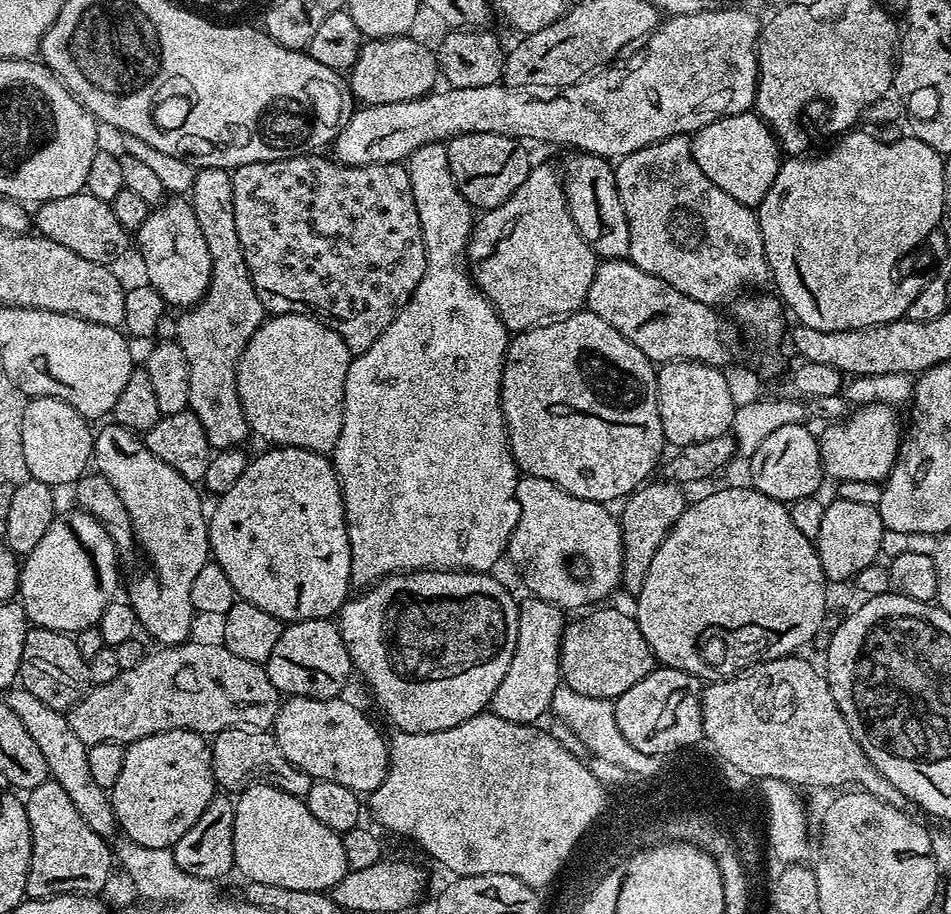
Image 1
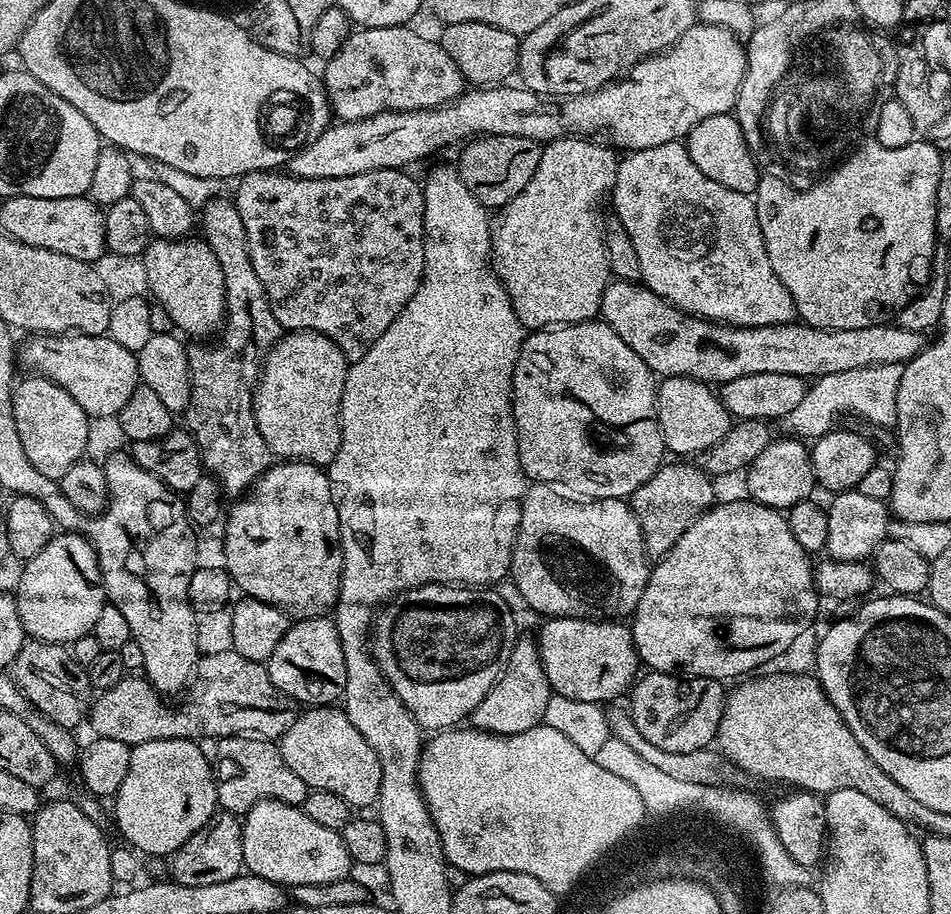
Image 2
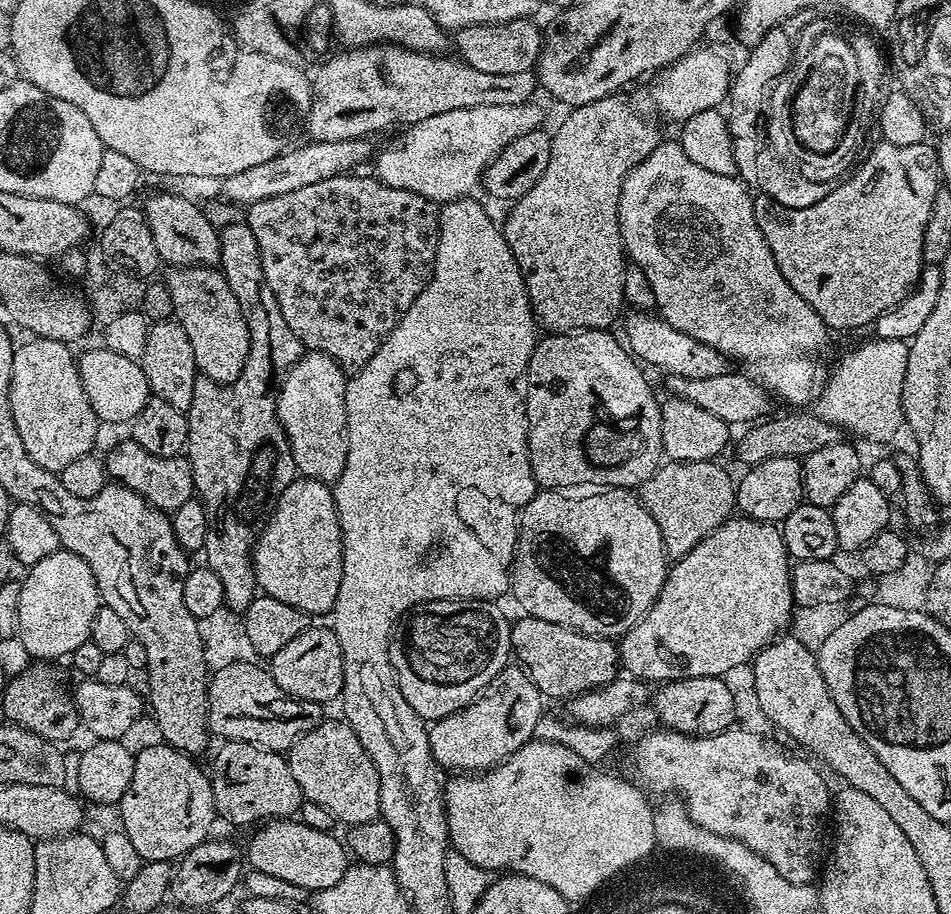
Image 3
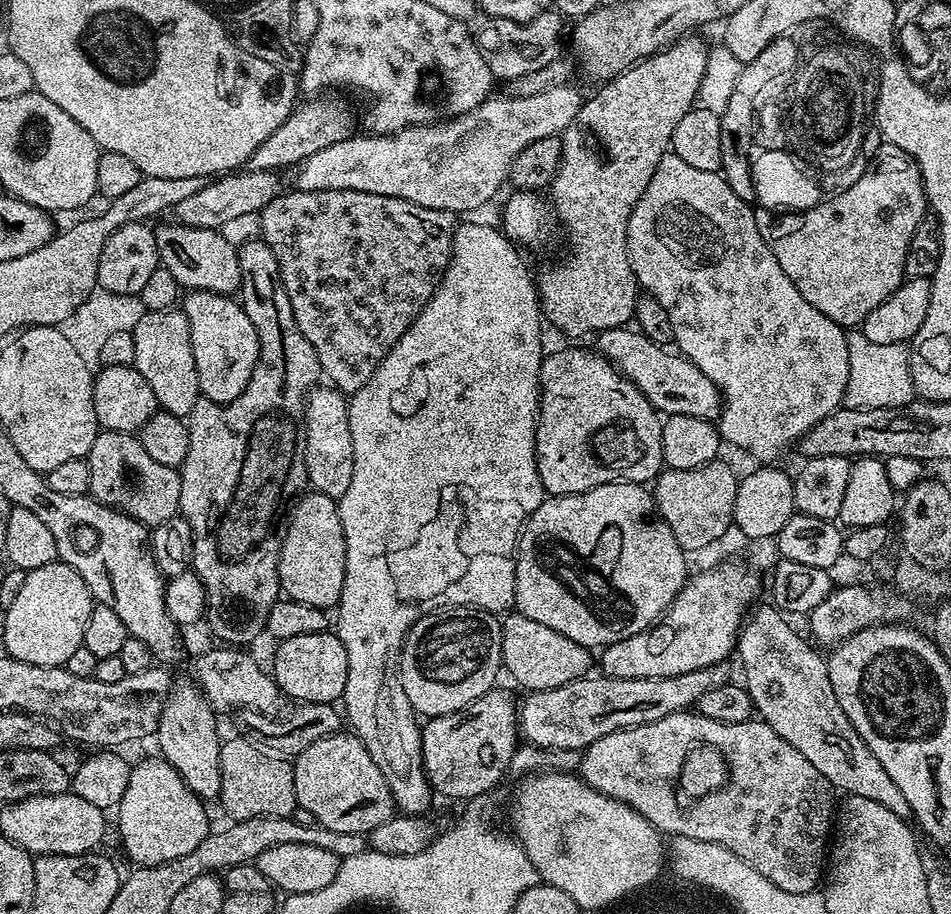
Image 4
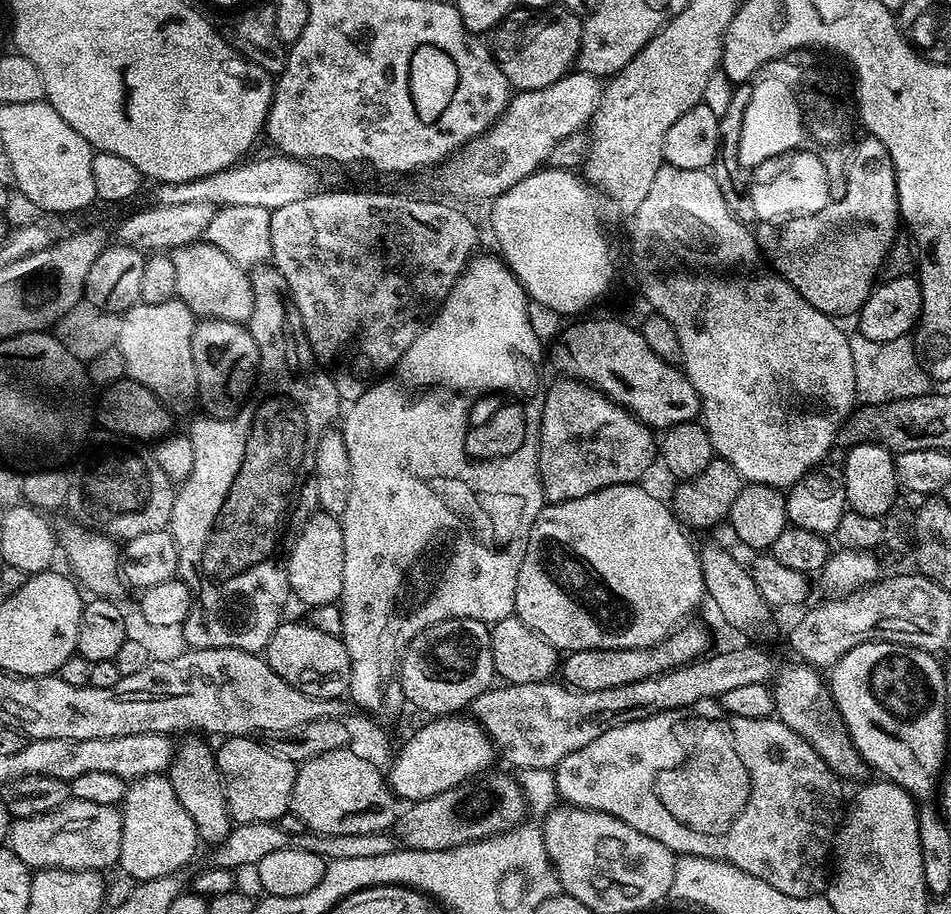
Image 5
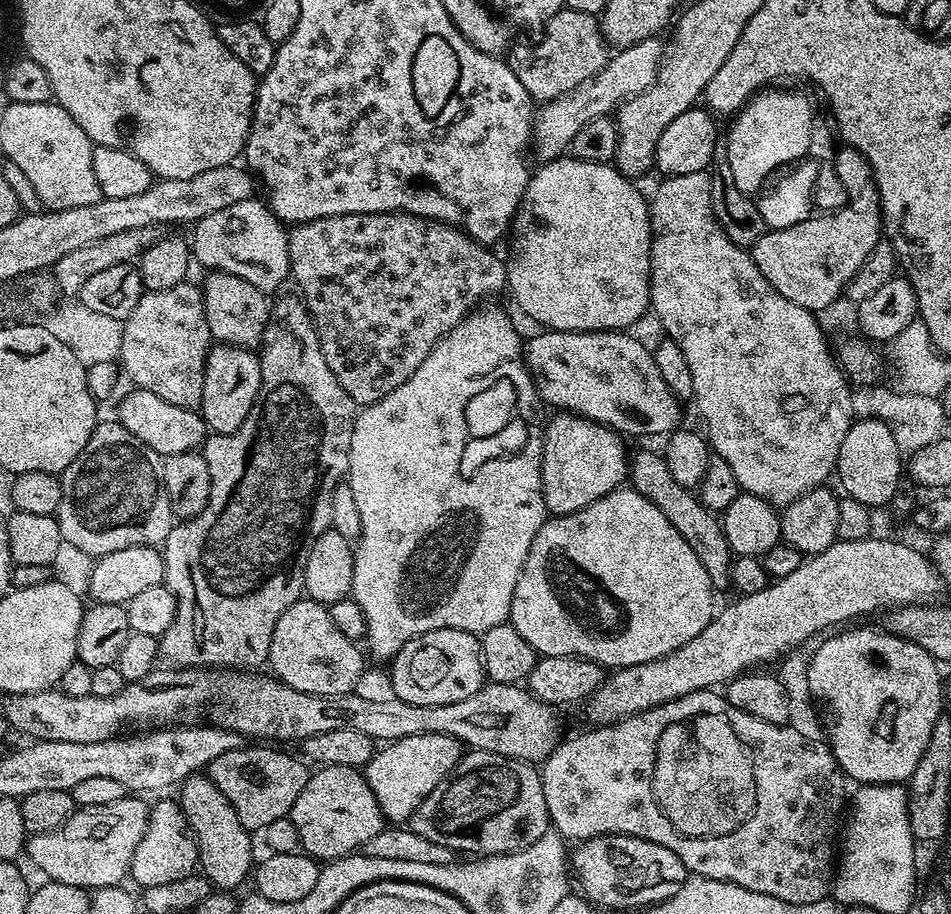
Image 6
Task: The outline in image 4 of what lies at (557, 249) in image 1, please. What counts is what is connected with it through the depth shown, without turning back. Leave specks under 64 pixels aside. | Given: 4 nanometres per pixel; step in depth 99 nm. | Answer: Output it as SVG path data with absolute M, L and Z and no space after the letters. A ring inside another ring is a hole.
M696 34L682 36L653 56L633 62L614 79L601 83L597 87L600 89L581 103L575 120L560 136L560 164L550 185L550 204L559 223L560 220L564 223L568 253L564 256L564 264L552 264L538 276L543 319L547 323L549 320L558 331L568 336L591 337L611 328L623 328L635 317L638 285L628 257L628 219L650 178L654 178L658 162L669 151L674 126L678 126L697 103L696 95L707 68L707 46Z

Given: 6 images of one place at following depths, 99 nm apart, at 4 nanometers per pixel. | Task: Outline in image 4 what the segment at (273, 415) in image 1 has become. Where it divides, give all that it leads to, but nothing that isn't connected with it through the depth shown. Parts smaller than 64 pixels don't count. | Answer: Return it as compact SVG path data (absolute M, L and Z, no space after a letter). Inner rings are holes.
M317 386L308 393L304 409L306 474L315 491L340 501L354 478L354 442L350 438L348 400L345 393L331 386Z

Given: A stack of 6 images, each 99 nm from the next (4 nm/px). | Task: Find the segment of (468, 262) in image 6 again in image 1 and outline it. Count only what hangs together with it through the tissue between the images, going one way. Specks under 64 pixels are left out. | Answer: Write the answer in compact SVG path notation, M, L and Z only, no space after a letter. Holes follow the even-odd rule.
M305 154L302 156L291 156L290 158L282 158L281 160L271 160L270 162L250 162L243 164L237 168L231 169L232 173L232 189L234 190L234 226L238 226L238 242L242 246L242 254L246 266L250 270L250 278L254 282L254 290L258 294L258 298L264 304L265 309L269 313L281 316L282 314L302 314L303 316L313 316L316 320L321 320L326 326L330 326L338 333L346 342L348 351L353 354L359 354L370 350L370 346L374 346L374 342L378 338L378 334L382 334L382 330L386 330L386 326L390 326L390 322L394 322L394 318L402 310L402 306L406 306L406 302L414 294L414 290L418 286L418 282L422 282L422 274L426 270L426 254L424 253L424 243L422 242L422 226L418 222L418 206L414 206L414 190L410 186L410 178L408 177L407 167L403 163L398 164L342 164L335 158L327 160L324 154Z

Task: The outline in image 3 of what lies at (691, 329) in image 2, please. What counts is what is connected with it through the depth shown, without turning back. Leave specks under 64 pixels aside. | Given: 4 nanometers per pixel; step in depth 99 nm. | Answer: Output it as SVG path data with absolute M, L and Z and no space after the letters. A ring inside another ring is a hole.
M632 310L627 313L627 316L623 321L623 324L625 323L624 332L628 335L626 344L637 361L645 365L653 364L654 367L668 372L669 377L681 376L687 380L690 378L718 378L718 374L729 371L729 357L690 338L690 334L682 334L682 330L674 330L674 326L670 326L659 315Z

